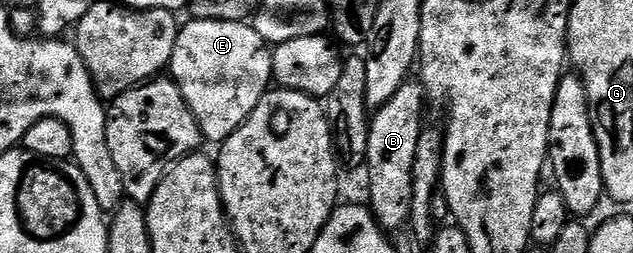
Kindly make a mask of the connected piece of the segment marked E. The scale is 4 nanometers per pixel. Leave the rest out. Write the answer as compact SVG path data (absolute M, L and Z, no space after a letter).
M188 20L188 25L184 24L177 35L177 43L173 47L173 55L171 56L171 64L169 66L170 80L174 81L179 86L181 95L185 99L187 106L193 111L193 115L199 124L199 130L203 133L203 141L215 141L221 143L225 139L229 139L229 135L233 135L233 131L240 129L245 123L245 119L249 119L249 115L257 107L257 103L261 103L261 99L266 95L273 85L271 76L271 55L272 50L269 48L266 41L261 39L261 35L257 35L254 24L246 21L196 21Z

